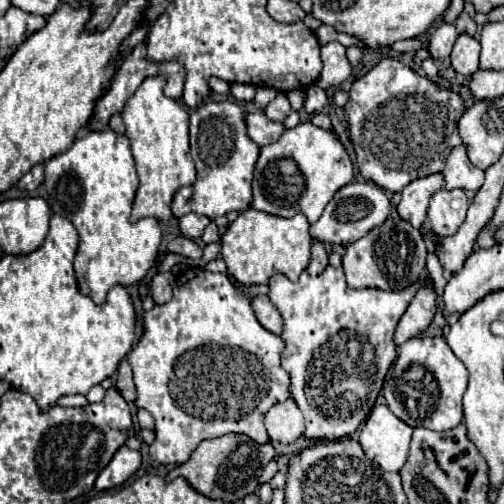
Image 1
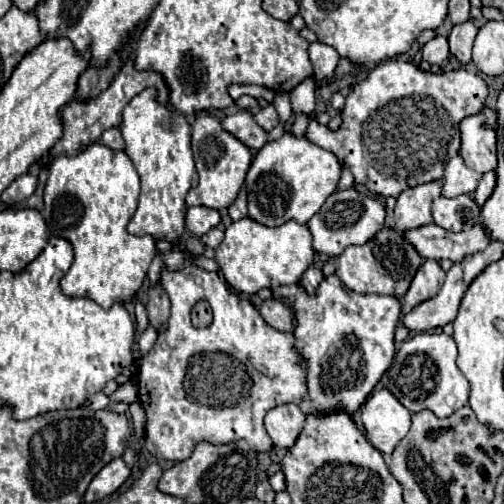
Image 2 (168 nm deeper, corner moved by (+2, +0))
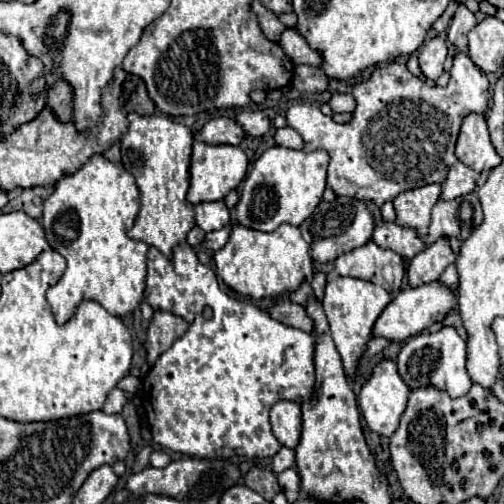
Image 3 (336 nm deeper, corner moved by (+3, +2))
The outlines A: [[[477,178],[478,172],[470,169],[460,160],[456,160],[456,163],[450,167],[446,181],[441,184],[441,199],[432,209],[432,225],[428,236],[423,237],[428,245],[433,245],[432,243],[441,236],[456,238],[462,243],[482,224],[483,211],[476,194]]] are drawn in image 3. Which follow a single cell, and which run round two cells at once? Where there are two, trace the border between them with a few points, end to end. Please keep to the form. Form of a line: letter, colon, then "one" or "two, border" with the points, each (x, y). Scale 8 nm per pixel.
A: two, border (475, 192), (468, 192), (450, 200), (441, 198)

